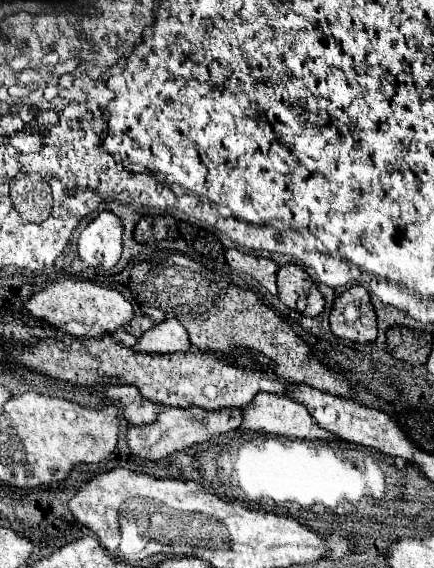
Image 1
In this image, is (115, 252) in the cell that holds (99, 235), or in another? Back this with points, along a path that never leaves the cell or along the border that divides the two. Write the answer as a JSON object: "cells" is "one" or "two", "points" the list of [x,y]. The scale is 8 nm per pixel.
{"cells":"one","points":[[100,246]]}

